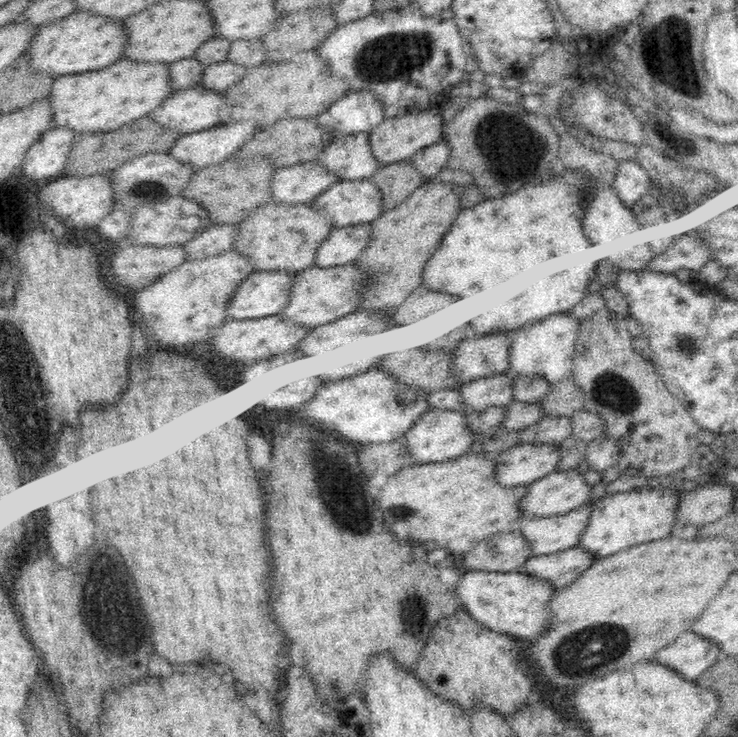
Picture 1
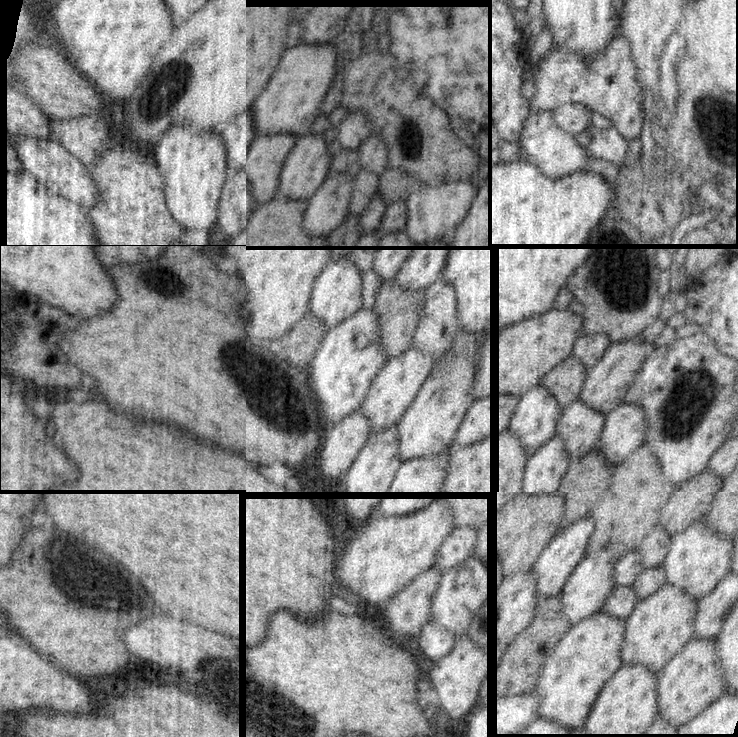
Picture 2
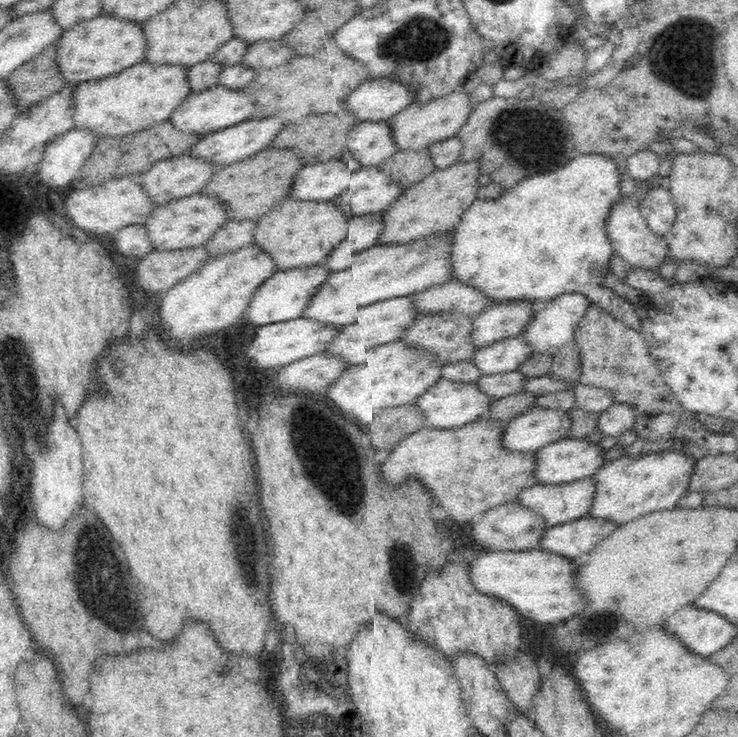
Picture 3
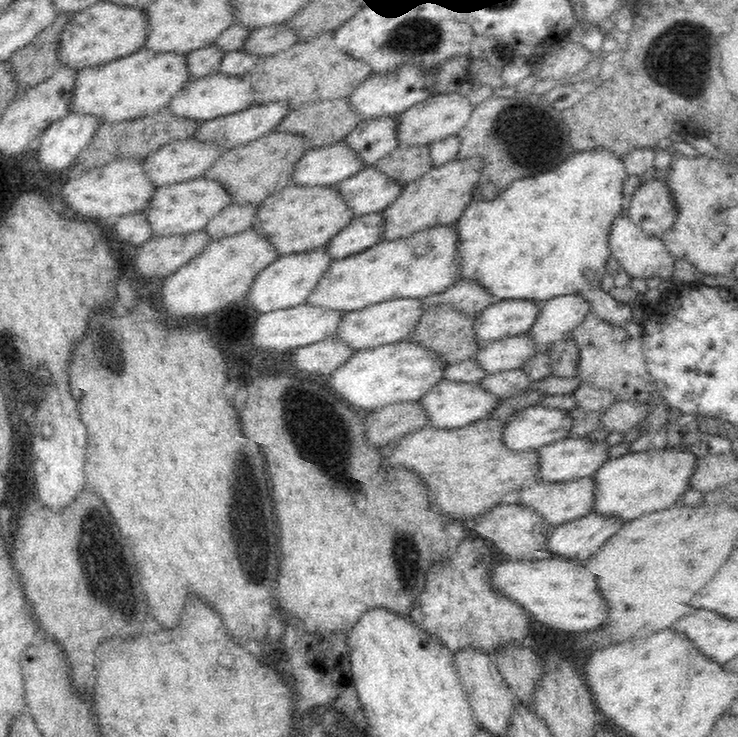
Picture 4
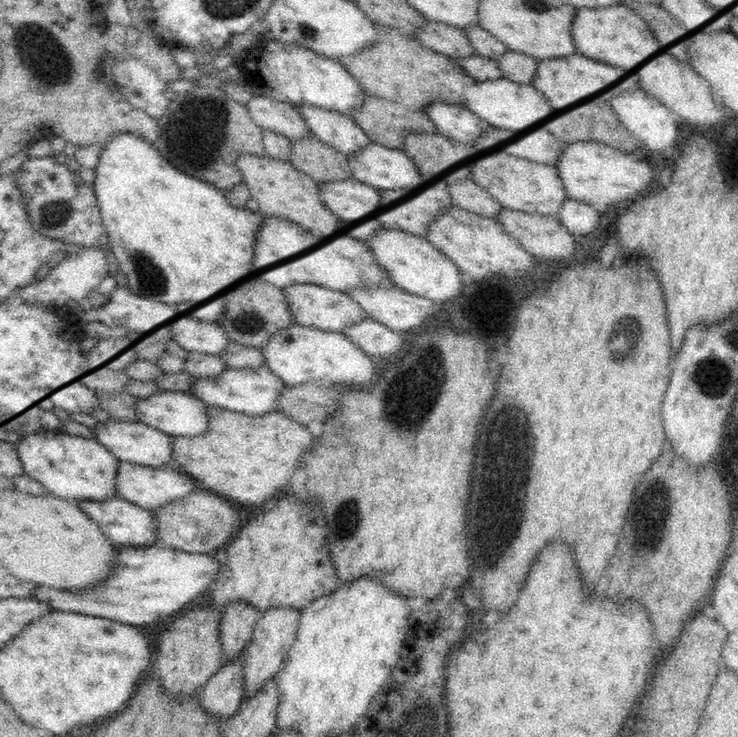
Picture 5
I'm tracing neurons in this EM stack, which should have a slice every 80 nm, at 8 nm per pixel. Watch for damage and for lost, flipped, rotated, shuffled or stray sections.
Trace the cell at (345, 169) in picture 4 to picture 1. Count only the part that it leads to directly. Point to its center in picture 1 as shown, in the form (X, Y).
(301, 184)

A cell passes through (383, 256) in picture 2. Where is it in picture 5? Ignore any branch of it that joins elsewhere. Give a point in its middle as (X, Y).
(207, 338)

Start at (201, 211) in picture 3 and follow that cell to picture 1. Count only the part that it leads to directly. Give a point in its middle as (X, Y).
(160, 225)

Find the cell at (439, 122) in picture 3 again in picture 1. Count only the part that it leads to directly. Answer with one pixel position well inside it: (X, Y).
(396, 140)

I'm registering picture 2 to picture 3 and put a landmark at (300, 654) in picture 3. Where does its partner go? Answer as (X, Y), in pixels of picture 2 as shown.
(82, 370)

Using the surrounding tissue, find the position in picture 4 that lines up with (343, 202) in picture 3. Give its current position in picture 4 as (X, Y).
(336, 192)

